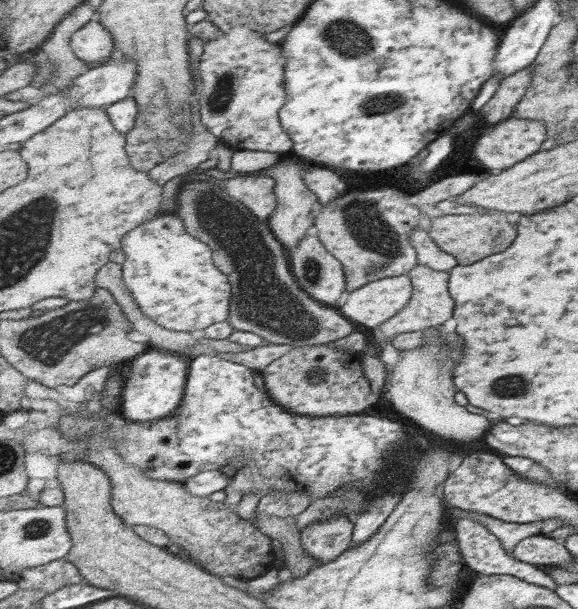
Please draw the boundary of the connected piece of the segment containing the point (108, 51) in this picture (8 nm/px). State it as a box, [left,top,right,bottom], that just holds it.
[71,19,115,63]

